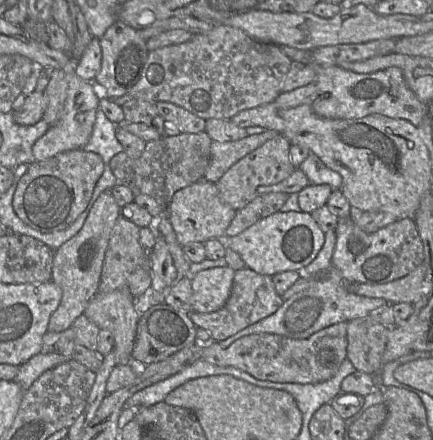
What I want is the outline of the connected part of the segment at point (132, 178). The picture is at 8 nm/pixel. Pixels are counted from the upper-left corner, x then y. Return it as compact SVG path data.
M205 131L162 136L158 140L147 142L138 158L131 158L124 151L116 154L110 160L110 168L117 179L117 184L128 187L134 196L149 195L167 209L178 190L204 178L210 161L211 143L212 140Z

